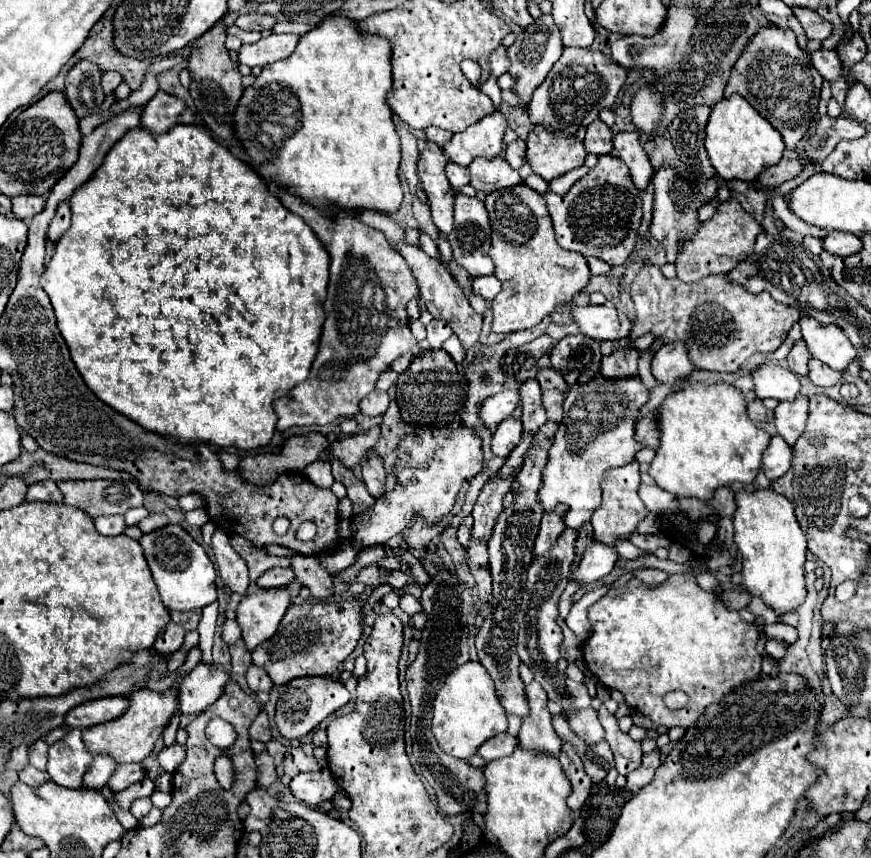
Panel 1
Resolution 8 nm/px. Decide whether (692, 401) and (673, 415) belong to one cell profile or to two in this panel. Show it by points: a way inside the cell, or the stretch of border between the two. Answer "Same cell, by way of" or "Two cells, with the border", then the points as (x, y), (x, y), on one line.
Same cell, by way of (685, 407)

